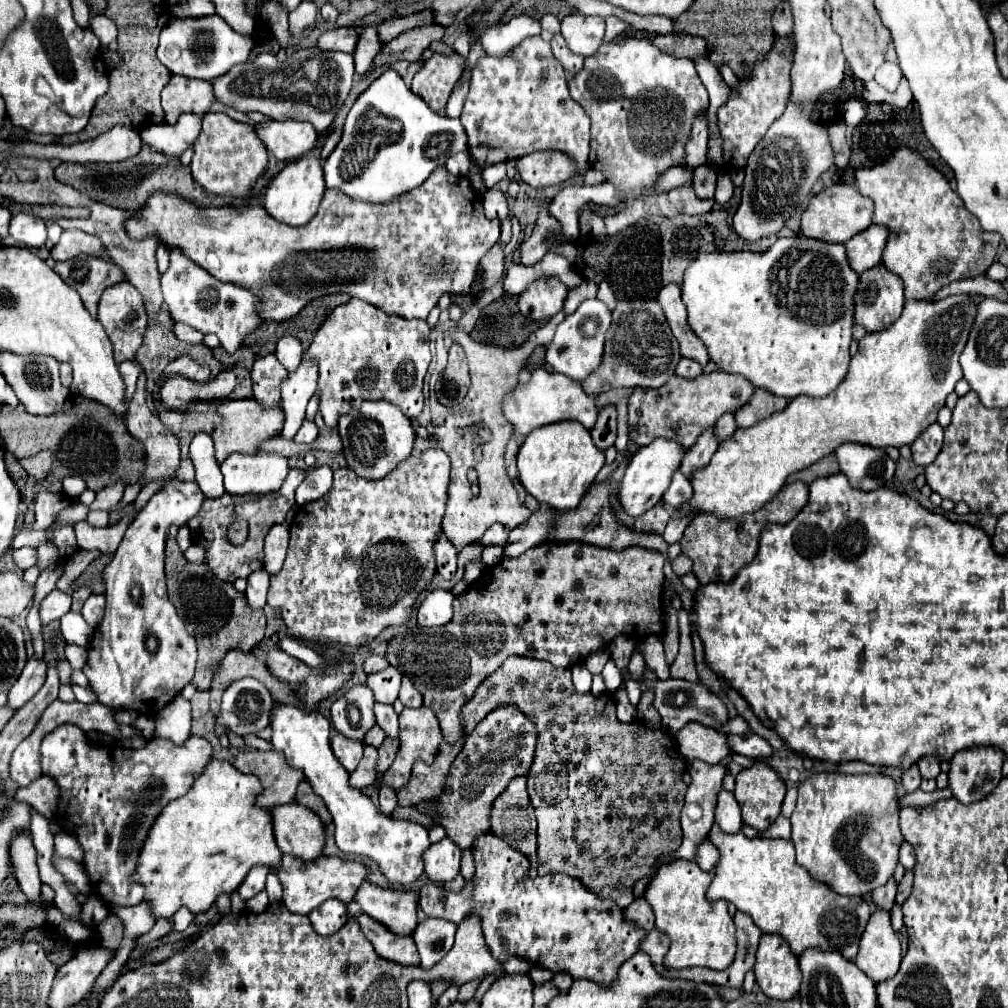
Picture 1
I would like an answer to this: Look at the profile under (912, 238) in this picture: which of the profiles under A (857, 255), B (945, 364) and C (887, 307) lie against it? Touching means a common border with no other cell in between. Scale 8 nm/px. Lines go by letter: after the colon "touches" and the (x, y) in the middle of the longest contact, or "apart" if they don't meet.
A: touches (885, 239)
B: touches (918, 300)
C: touches (897, 276)

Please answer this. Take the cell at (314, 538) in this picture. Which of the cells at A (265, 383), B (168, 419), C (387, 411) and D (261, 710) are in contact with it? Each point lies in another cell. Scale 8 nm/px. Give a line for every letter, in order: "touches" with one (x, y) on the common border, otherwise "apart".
A: apart
B: apart
C: touches (378, 478)
D: apart

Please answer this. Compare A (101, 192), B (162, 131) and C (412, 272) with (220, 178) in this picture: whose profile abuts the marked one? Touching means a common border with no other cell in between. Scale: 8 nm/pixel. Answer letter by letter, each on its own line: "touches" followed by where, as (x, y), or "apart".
A: touches (208, 190)
B: touches (200, 130)
C: touches (241, 206)

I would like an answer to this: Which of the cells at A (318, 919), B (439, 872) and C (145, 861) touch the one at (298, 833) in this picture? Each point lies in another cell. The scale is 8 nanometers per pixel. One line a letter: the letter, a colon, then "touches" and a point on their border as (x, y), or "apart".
A: apart
B: apart
C: touches (273, 833)

